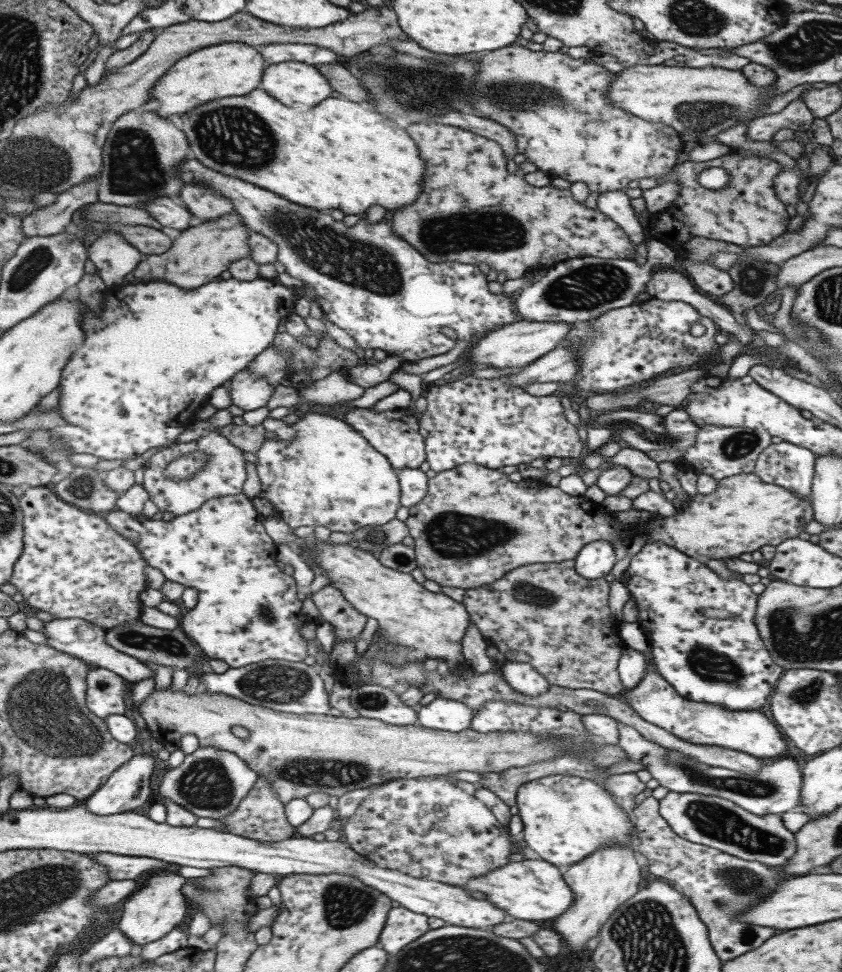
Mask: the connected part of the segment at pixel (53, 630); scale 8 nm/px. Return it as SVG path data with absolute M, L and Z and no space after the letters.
M65 618L65 619L53 619L45 622L44 627L41 630L45 633L46 644L54 647L56 650L66 652L75 658L84 660L93 668L107 668L118 674L127 681L138 682L148 677L155 677L156 672L154 669L148 667L143 662L138 661L132 656L121 653L114 649L114 647L106 643L106 631L94 623L90 623L80 618Z

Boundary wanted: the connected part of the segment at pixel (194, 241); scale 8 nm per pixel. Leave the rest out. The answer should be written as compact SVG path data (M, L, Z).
M234 210L213 221L204 221L197 226L187 228L181 231L165 253L148 255L146 260L136 265L132 271L135 282L148 283L162 280L186 290L198 288L222 274L232 262L250 257L250 245L246 240L251 233L246 223L242 221L242 217Z

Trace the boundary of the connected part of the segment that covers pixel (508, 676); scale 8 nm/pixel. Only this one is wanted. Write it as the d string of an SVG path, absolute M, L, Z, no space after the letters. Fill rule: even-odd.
M506 661L502 666L502 672L506 682L516 692L522 692L524 696L530 696L530 698L544 694L551 686L541 674L534 671L528 664Z

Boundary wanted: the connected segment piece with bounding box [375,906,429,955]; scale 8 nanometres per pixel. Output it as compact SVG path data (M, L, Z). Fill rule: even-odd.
M402 906L392 908L375 946L384 949L390 955L396 954L404 946L429 932L428 917Z

